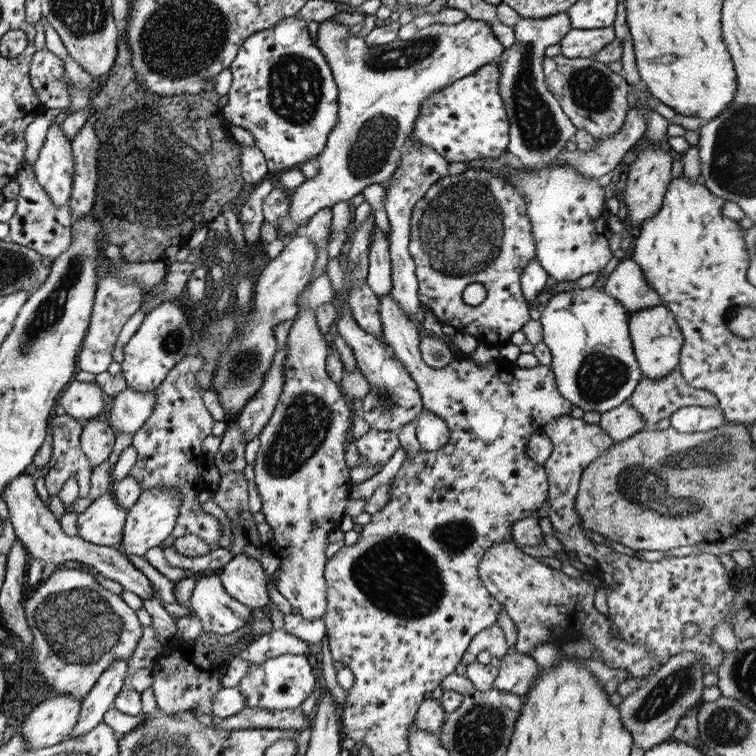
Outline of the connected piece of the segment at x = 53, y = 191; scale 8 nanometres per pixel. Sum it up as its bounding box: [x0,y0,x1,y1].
[33,120,75,207]

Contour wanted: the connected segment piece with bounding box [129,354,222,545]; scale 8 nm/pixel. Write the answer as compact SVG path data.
M190 354L174 369L154 390L156 406L148 421L134 433L132 446L138 451L137 461L129 475L135 476L142 490L176 490L182 498L182 506L173 533L174 538L185 534L196 534L207 544L218 542L222 534L222 523L202 510L197 497L210 490L204 483L202 465L206 458L202 451L202 441L212 435L214 420L208 412L202 395L204 391L198 385L196 375L204 369L204 358Z

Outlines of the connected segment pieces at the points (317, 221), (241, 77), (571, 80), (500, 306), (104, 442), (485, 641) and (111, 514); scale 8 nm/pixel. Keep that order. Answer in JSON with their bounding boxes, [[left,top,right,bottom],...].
[[298,208,332,284],[221,15,338,172],[543,56,630,140],[408,168,537,346],[81,420,115,468],[461,623,508,667],[78,489,128,548]]

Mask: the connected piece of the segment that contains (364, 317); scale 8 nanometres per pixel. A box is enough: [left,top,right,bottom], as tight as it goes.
[347,279,383,338]

